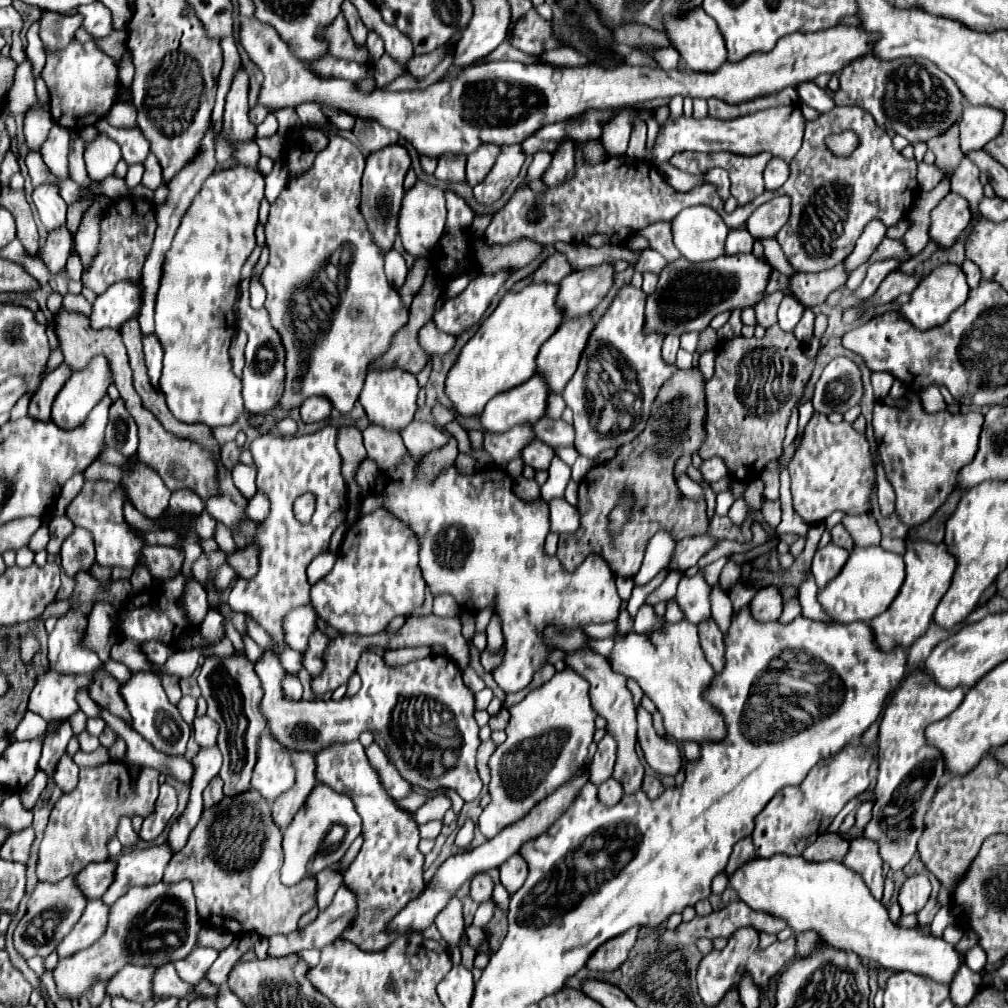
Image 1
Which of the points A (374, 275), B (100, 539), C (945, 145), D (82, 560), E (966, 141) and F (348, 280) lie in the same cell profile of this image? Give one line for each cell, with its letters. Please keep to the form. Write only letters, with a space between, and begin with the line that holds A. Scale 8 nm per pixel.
A F
B
C
D
E

